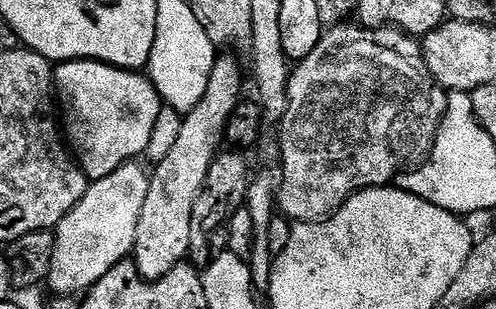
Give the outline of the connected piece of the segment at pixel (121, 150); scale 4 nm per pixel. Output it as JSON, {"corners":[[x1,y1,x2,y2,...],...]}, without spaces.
{"corners":[[77,60,61,62,54,70,54,90,58,102,64,105,62,110,62,130,66,142,80,163,80,169,92,182,110,176,119,166,129,165,139,154,143,155,150,144,150,136,154,132,154,124,158,124,158,116,162,109,162,101,152,79,134,70,120,70,117,66,108,66,105,62]]}

